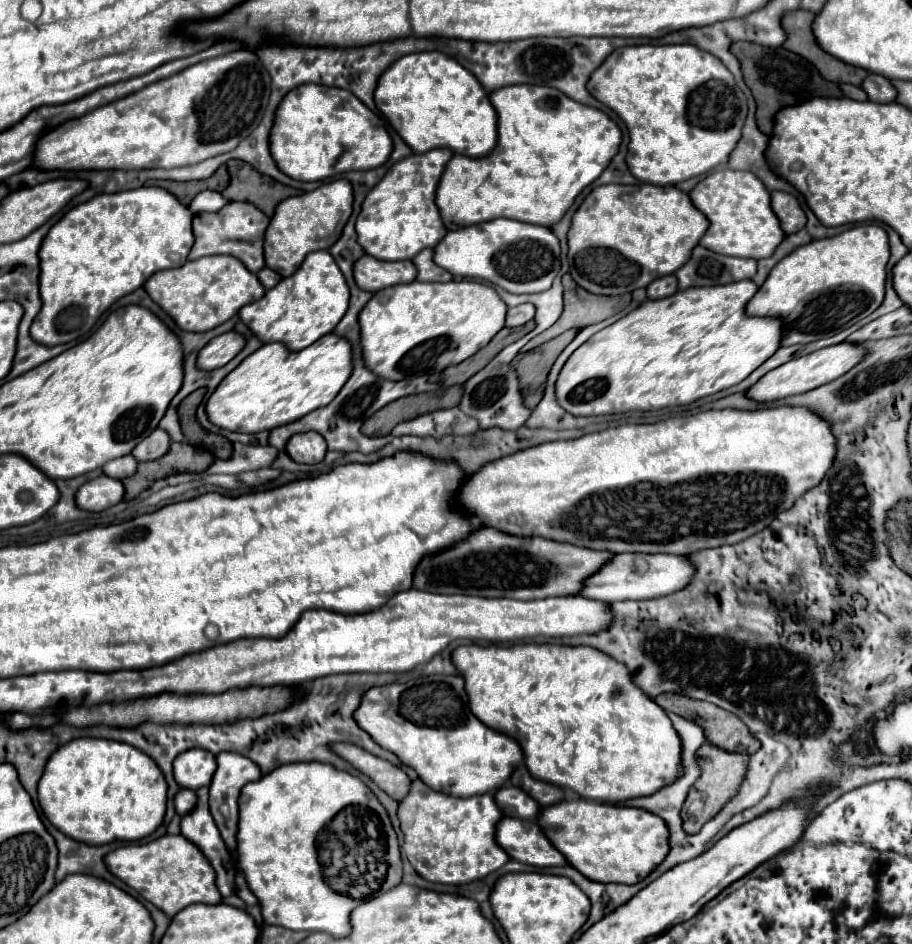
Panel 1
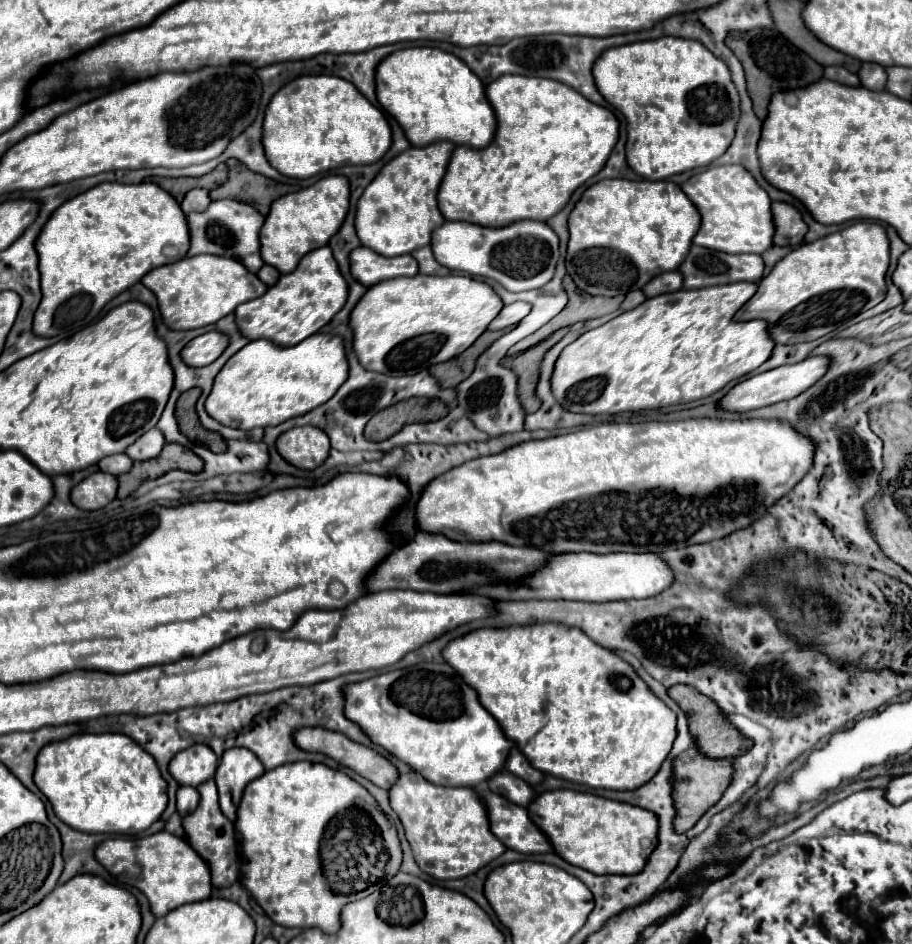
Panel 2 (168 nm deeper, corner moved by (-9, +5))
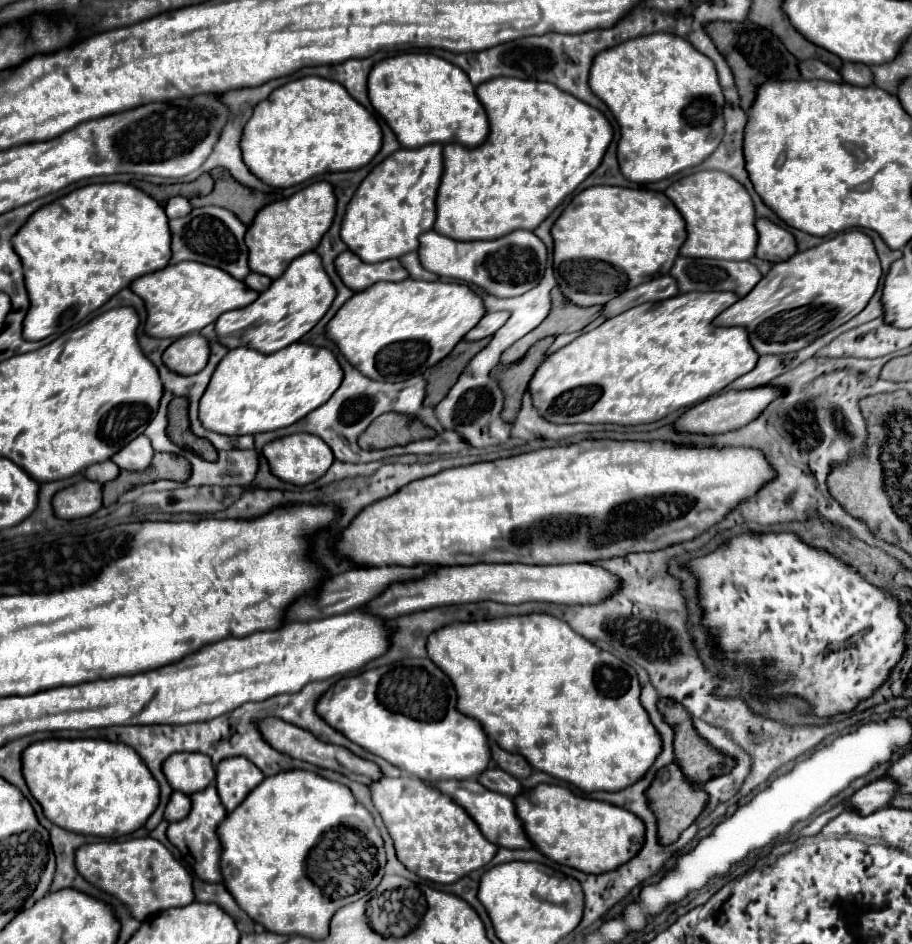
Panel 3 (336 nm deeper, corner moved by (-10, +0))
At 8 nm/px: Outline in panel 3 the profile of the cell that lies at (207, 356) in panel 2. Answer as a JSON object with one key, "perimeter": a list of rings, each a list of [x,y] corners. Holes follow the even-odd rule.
{"perimeter":[[[190,334],[178,338],[172,346],[162,354],[164,364],[178,374],[198,374],[210,358],[210,344],[200,334]]]}

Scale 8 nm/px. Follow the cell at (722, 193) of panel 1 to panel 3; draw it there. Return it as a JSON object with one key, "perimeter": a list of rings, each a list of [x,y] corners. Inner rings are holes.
{"perimeter":[[[704,170],[666,188],[666,196],[676,204],[686,220],[688,238],[680,248],[682,256],[718,258],[718,260],[748,260],[756,254],[756,210],[748,190],[730,174],[718,170]]]}

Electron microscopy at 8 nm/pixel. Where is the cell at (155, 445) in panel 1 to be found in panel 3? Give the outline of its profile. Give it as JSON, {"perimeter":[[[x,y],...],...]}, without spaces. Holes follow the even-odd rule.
{"perimeter":[[[146,436],[134,438],[128,446],[124,446],[118,454],[114,454],[112,462],[116,462],[122,470],[144,470],[148,468],[154,456],[154,448]]]}

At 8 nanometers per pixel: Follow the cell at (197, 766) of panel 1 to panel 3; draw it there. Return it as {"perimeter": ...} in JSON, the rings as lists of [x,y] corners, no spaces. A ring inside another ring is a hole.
{"perimeter":[[[178,752],[166,760],[162,766],[170,786],[178,786],[178,792],[194,794],[204,790],[216,778],[216,768],[206,754],[192,754],[192,752]]]}

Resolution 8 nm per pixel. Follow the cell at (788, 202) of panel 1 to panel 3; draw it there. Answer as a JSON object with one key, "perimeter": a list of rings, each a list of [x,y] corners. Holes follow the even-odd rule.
{"perimeter":[[[758,218],[756,230],[758,230],[758,250],[756,250],[758,258],[770,262],[784,262],[798,252],[796,238],[786,228],[774,224],[772,220]]]}

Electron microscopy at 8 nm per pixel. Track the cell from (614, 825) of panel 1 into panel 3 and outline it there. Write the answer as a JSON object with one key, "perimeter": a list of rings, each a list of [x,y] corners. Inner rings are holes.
{"perimeter":[[[540,784],[516,796],[514,804],[538,852],[552,862],[578,868],[586,874],[604,874],[620,868],[642,850],[646,840],[646,826],[638,816],[608,802],[576,796],[566,786]]]}

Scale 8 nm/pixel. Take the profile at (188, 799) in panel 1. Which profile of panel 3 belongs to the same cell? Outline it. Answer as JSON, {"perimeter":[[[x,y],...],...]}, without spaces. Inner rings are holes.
{"perimeter":[[[172,792],[170,802],[168,802],[168,806],[166,806],[164,818],[166,818],[168,822],[184,820],[184,818],[190,814],[190,808],[192,808],[190,796],[186,796],[186,794],[182,794],[182,792]]]}

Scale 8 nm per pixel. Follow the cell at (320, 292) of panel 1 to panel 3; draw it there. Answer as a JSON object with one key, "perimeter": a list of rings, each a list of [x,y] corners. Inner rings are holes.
{"perimeter":[[[316,252],[298,256],[288,270],[264,290],[256,302],[246,308],[222,314],[216,320],[216,332],[224,346],[238,348],[248,346],[262,354],[274,354],[308,334],[328,312],[336,298],[336,288],[324,272],[322,258]]]}

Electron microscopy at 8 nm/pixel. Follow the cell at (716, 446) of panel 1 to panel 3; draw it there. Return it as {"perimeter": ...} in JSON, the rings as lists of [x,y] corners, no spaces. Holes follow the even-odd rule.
{"perimeter":[[[582,440],[570,446],[452,468],[404,486],[394,498],[384,498],[362,510],[338,542],[342,556],[366,566],[398,562],[434,562],[438,566],[478,562],[568,564],[596,562],[634,552],[654,552],[694,540],[722,522],[744,500],[756,496],[776,478],[770,460],[758,448],[746,446],[678,446],[672,442]]]}

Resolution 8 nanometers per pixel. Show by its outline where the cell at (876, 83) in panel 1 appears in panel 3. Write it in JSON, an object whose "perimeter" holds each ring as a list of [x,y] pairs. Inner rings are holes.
{"perimeter":[[[846,62],[840,70],[844,82],[852,84],[852,86],[874,86],[874,74],[866,64],[854,64],[854,62]]]}

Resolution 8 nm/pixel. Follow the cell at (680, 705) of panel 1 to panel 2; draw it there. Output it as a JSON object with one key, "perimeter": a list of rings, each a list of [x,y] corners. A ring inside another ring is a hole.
{"perimeter":[[[673,685],[669,691],[671,691],[669,693],[671,699],[685,711],[687,721],[689,721],[689,733],[693,735],[697,749],[705,757],[711,757],[711,759],[731,759],[731,757],[739,757],[739,755],[743,755],[743,753],[747,753],[751,749],[753,743],[749,739],[743,739],[739,735],[739,731],[725,721],[723,713],[719,711],[719,707],[711,699],[707,699],[701,693],[697,693],[689,685]]]}

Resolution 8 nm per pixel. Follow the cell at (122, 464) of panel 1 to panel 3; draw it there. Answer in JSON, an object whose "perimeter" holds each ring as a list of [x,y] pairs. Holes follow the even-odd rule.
{"perimeter":[[[112,460],[100,462],[98,466],[90,466],[90,470],[86,470],[86,472],[84,472],[84,476],[86,476],[88,480],[100,482],[100,484],[106,484],[106,482],[114,480],[118,474],[120,474],[120,468],[118,468]]]}

